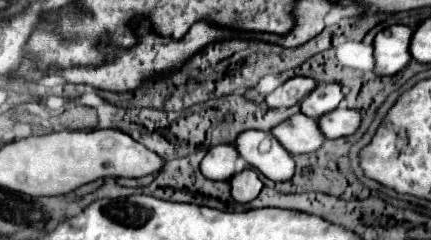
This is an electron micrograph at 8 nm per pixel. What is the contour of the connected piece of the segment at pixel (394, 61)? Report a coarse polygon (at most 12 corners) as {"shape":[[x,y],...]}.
{"shape":[[388,26],[374,38],[376,74],[410,64],[414,30]]}

